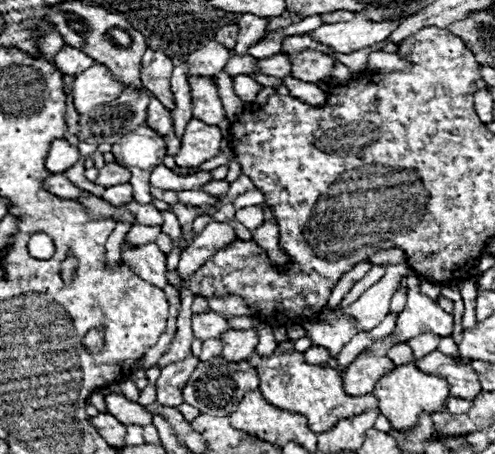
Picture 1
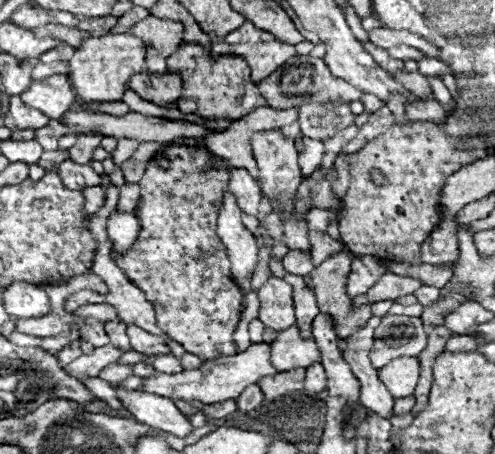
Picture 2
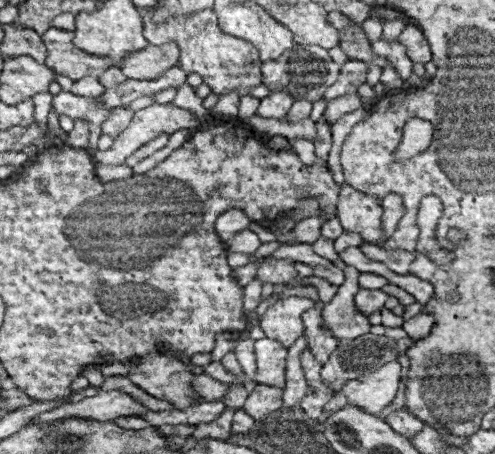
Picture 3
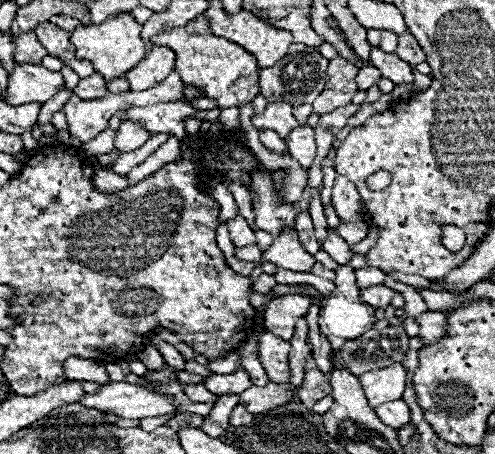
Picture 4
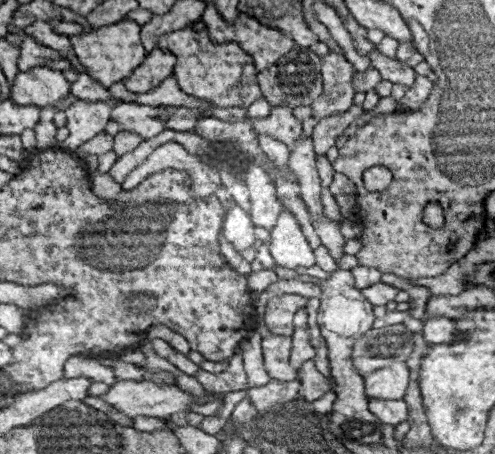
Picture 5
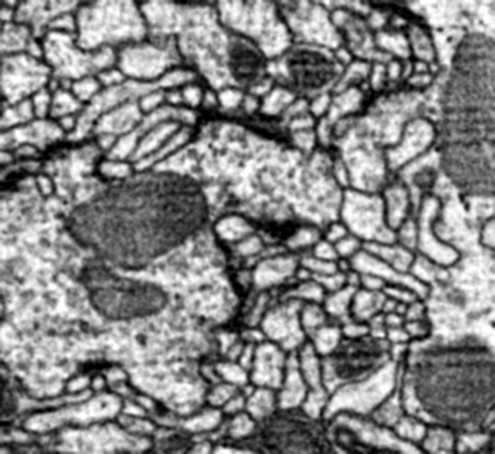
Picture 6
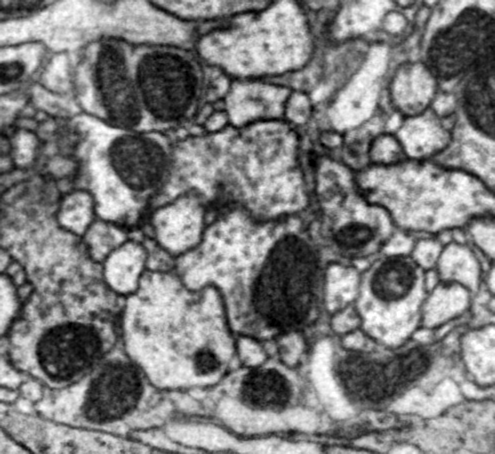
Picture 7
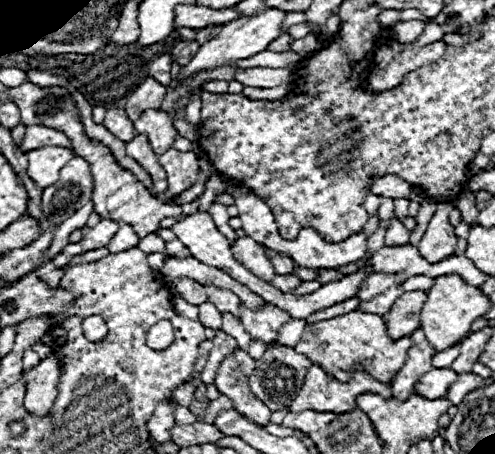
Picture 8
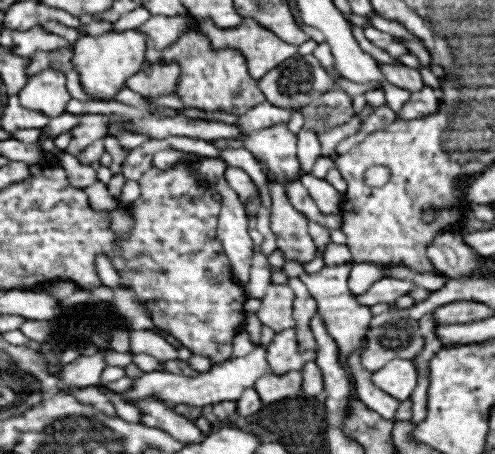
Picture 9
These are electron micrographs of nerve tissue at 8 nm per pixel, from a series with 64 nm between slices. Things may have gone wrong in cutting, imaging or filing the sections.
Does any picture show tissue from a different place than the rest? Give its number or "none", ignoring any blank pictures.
7

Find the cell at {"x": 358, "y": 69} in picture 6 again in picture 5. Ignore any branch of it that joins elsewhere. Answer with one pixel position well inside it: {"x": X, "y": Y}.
{"x": 338, "y": 96}

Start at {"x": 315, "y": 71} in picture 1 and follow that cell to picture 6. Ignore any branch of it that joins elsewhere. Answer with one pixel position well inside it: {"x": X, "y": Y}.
{"x": 127, "y": 272}

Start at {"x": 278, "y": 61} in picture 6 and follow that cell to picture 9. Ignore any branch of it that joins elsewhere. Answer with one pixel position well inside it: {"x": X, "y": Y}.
{"x": 301, "y": 79}

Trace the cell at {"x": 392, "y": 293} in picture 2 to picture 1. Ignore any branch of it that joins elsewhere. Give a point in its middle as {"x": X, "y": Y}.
{"x": 112, "y": 174}

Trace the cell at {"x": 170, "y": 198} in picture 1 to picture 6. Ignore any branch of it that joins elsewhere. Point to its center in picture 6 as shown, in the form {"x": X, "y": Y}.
{"x": 335, "y": 282}

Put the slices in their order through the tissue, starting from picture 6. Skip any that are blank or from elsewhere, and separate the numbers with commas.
6, 3, 1, 4, 5, 8, 9, 2

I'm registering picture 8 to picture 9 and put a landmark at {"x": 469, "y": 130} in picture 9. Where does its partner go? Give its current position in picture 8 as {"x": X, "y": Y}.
{"x": 101, "y": 419}

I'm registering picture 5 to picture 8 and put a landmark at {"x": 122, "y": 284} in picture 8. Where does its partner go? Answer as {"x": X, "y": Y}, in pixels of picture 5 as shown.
{"x": 385, "y": 238}

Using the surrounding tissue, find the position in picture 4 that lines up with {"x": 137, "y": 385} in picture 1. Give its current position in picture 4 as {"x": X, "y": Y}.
{"x": 379, "y": 86}

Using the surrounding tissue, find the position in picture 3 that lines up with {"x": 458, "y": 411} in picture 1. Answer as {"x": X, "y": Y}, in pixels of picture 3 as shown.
{"x": 65, "y": 15}

